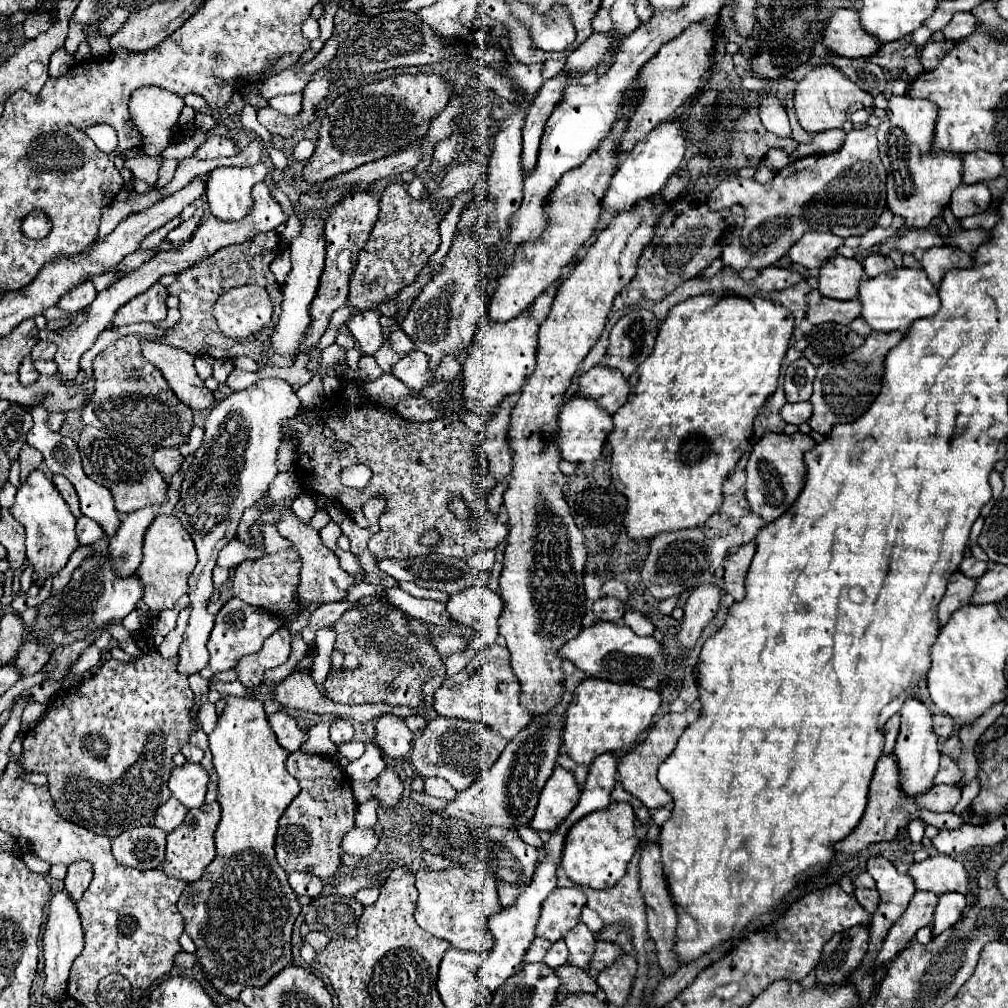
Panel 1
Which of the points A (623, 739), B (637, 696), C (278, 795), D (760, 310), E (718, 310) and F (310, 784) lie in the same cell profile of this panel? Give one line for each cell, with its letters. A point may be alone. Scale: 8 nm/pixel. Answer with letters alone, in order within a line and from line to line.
A B
C
D E
F

